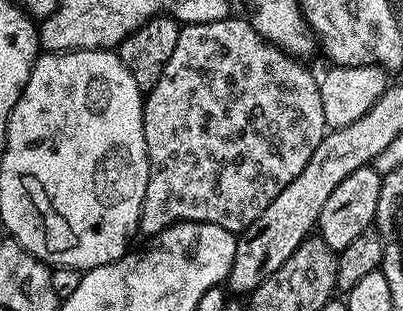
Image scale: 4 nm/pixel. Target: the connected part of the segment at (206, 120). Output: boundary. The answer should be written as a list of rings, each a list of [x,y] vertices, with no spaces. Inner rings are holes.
[[[227,18],[216,22],[204,22],[203,24],[188,24],[178,29],[176,38],[176,50],[172,50],[172,58],[168,58],[168,66],[164,66],[164,74],[152,86],[144,96],[142,101],[142,117],[144,118],[144,142],[148,150],[148,162],[150,163],[150,173],[148,174],[148,190],[144,190],[144,206],[138,219],[138,232],[146,235],[146,238],[153,238],[168,226],[177,224],[179,220],[191,220],[192,222],[212,222],[216,226],[224,226],[224,230],[241,234],[245,228],[308,166],[308,158],[312,158],[316,146],[327,134],[327,126],[324,122],[324,105],[320,103],[320,90],[318,89],[320,80],[313,76],[305,68],[301,59],[295,58],[282,48],[277,48],[269,40],[263,38],[257,30],[250,24],[249,19],[234,20]]]

